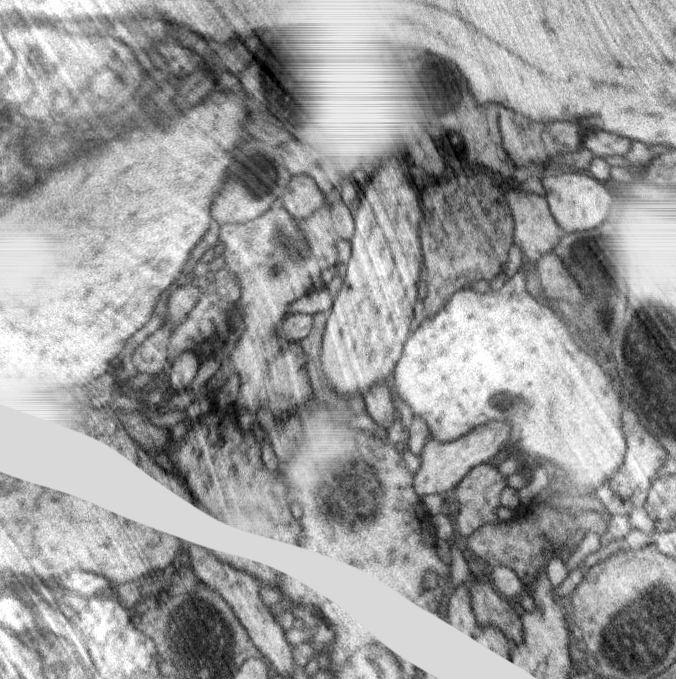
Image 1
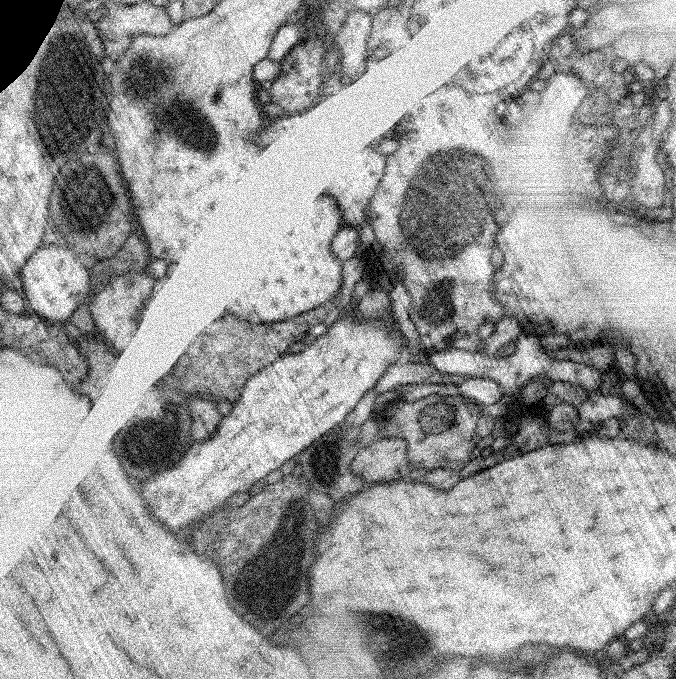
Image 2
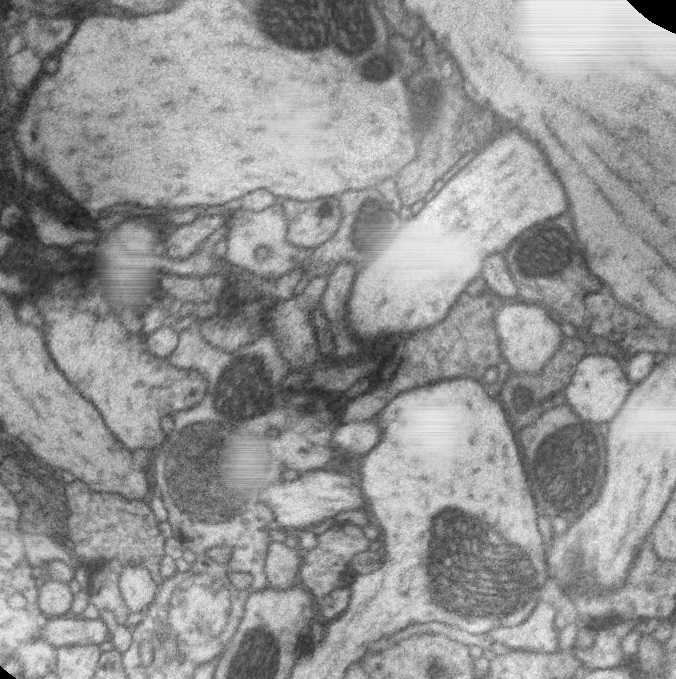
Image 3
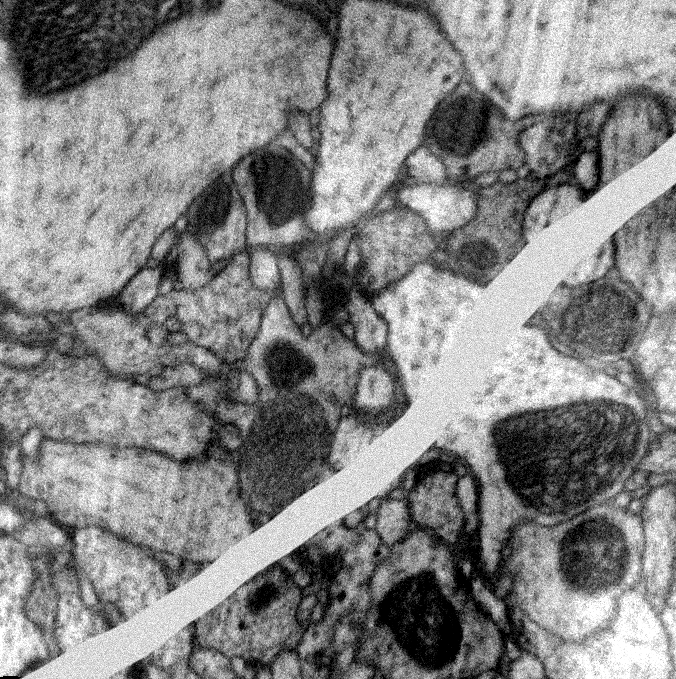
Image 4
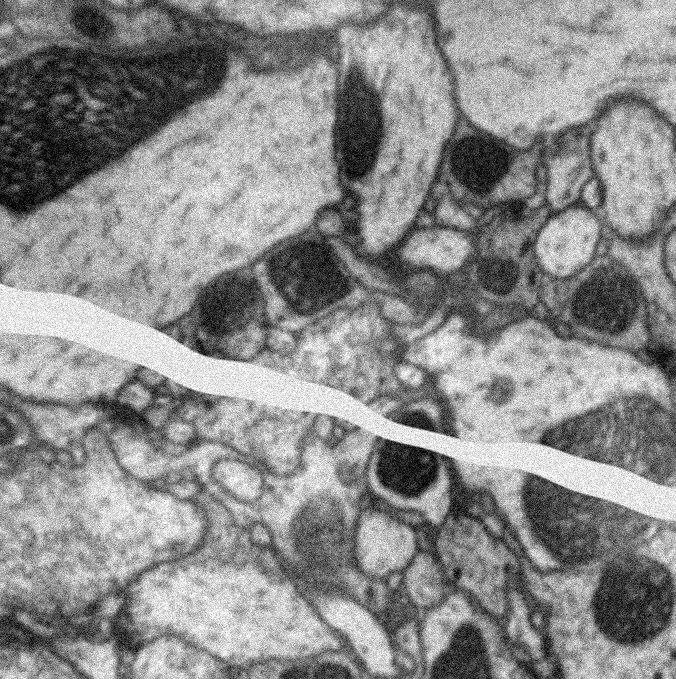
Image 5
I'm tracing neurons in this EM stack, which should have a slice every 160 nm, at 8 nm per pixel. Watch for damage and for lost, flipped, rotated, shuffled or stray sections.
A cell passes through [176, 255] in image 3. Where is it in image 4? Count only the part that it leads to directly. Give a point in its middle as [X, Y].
[141, 291]

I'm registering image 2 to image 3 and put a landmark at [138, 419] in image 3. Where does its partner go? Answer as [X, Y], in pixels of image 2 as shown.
[529, 264]

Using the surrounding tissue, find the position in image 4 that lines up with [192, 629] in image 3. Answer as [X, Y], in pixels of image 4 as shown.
[350, 650]

